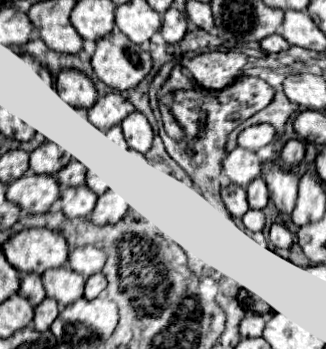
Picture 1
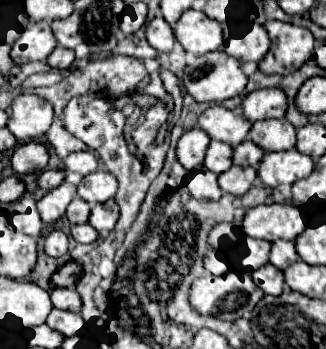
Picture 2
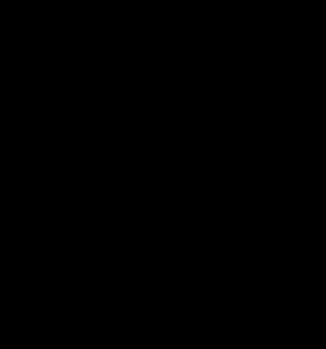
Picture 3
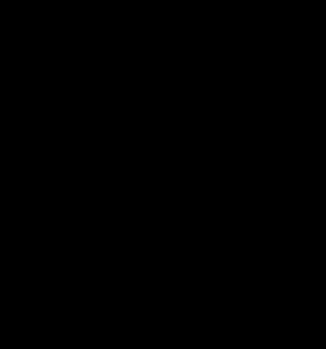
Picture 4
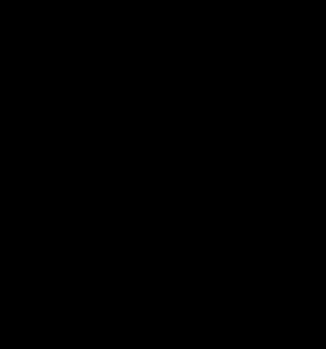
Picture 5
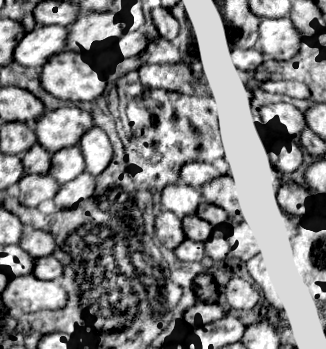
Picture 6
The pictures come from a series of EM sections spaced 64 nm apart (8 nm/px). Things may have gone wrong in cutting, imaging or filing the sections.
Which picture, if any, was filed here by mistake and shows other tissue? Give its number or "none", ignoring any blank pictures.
none

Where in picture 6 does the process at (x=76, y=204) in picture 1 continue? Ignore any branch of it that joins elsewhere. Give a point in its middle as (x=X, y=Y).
(x=34, y=191)

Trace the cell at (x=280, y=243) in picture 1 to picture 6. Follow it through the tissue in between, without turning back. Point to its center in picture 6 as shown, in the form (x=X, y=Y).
(x=217, y=247)

